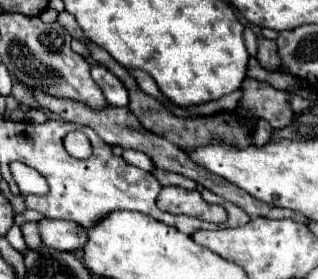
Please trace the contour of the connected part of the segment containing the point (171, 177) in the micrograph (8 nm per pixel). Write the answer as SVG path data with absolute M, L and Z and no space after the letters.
M155 169L153 175L161 181L161 185L181 185L185 189L193 189L195 183L183 175L175 175L175 173L167 173L167 171L161 171L161 169Z

